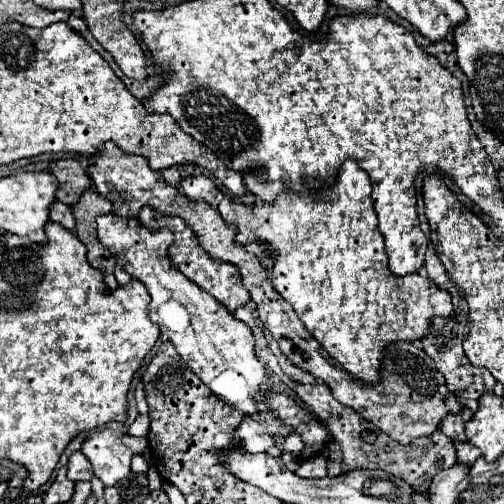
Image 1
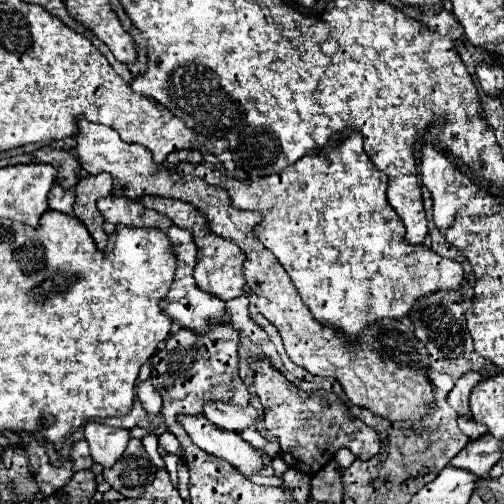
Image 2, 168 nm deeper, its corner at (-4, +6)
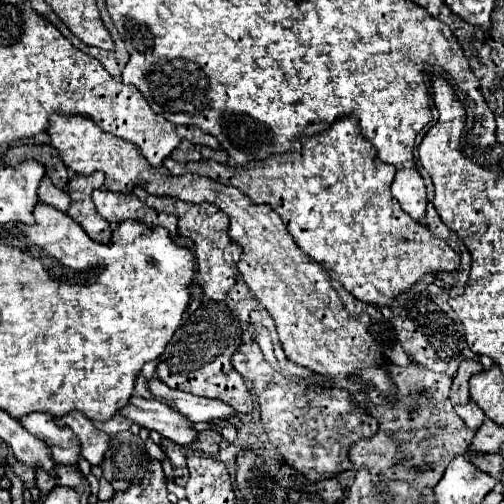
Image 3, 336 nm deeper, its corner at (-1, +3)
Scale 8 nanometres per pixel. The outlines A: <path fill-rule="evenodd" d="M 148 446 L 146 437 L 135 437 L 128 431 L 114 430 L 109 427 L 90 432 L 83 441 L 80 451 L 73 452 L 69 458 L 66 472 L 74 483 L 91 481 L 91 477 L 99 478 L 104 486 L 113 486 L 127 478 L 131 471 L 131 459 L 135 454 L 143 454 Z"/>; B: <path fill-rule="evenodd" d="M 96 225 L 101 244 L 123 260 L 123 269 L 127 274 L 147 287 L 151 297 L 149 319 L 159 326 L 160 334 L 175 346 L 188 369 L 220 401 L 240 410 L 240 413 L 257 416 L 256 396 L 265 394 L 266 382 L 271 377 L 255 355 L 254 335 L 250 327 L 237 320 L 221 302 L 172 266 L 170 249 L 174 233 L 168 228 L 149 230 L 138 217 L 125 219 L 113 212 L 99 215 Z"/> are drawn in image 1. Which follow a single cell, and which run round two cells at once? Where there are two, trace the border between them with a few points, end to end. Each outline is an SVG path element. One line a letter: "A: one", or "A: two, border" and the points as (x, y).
A: two, border (80, 451), (90, 464), (94, 476)
B: one

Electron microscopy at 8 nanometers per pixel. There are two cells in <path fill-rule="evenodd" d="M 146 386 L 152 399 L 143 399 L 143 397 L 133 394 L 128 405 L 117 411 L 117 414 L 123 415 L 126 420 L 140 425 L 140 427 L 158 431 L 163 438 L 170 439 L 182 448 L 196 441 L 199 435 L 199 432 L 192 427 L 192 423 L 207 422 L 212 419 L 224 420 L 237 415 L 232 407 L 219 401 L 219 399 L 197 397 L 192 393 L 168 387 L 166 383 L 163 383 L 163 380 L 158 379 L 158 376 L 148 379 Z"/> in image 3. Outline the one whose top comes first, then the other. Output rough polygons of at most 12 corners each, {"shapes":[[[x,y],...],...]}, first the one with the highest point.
{"shapes":[[[147,380],[153,399],[188,422],[227,419],[237,413],[219,399]],[[133,394],[117,414],[182,448],[199,435],[184,415]]]}

